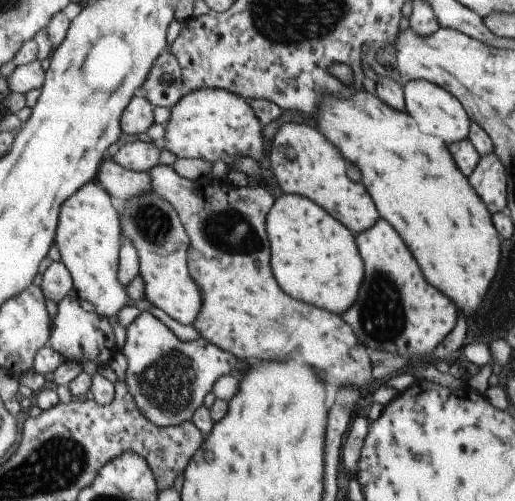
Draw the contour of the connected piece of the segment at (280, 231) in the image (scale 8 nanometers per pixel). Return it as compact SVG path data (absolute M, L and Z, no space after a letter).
M297 194L280 195L268 211L265 231L272 275L284 293L332 313L342 313L356 301L364 269L354 235L315 202Z

